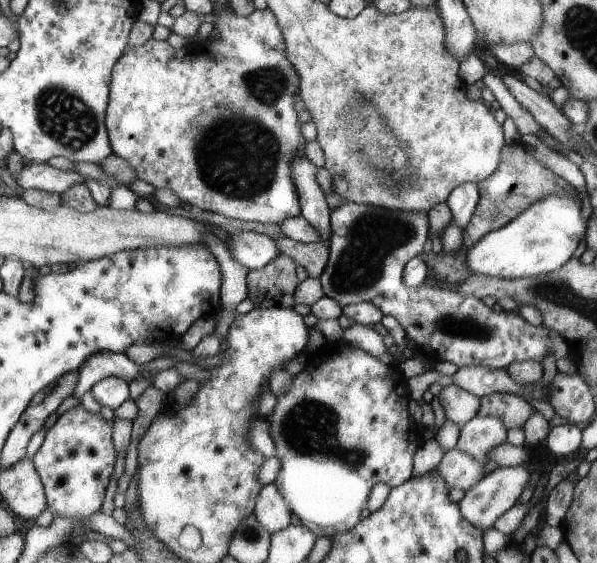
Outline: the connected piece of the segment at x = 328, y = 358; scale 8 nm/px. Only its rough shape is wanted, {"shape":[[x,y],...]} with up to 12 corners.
{"shape":[[325,343],[275,399],[273,482],[330,537],[410,478],[407,379]]}

